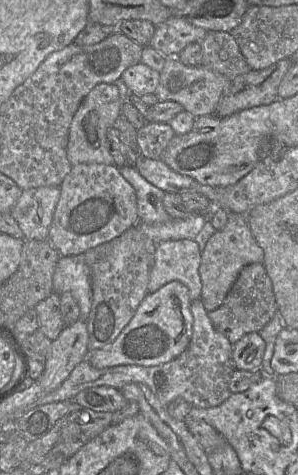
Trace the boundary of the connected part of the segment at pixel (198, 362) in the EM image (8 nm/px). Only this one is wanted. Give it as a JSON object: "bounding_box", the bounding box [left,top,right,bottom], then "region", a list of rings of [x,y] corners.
{"bounding_box":[25,298,236,413],"region":[[[201,298],[193,300],[190,309],[193,315],[193,334],[185,351],[175,359],[152,367],[121,365],[103,369],[97,369],[87,360],[83,360],[58,388],[27,405],[25,413],[43,404],[59,401],[69,402],[80,391],[91,387],[110,386],[121,389],[129,383],[146,385],[164,404],[182,398],[193,407],[198,408],[220,405],[231,395],[229,382],[236,369],[233,361],[233,345],[225,335],[214,328]]]}

